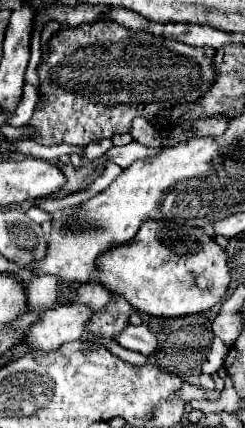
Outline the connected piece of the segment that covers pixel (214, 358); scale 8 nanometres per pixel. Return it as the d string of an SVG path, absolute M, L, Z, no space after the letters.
M215 337L213 339L213 345L211 345L211 351L209 351L209 355L207 355L205 363L203 363L203 373L211 375L211 373L219 371L219 367L223 367L225 357L227 357L227 347L223 345L221 339Z

